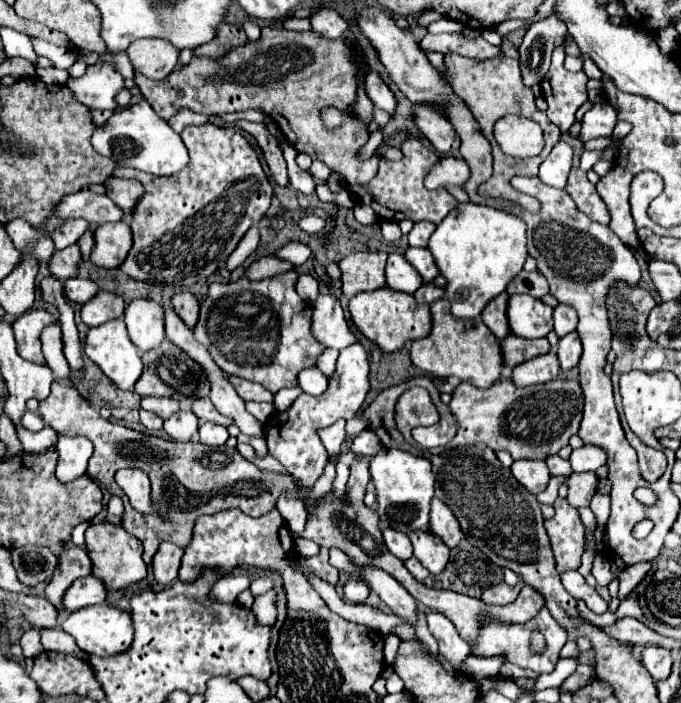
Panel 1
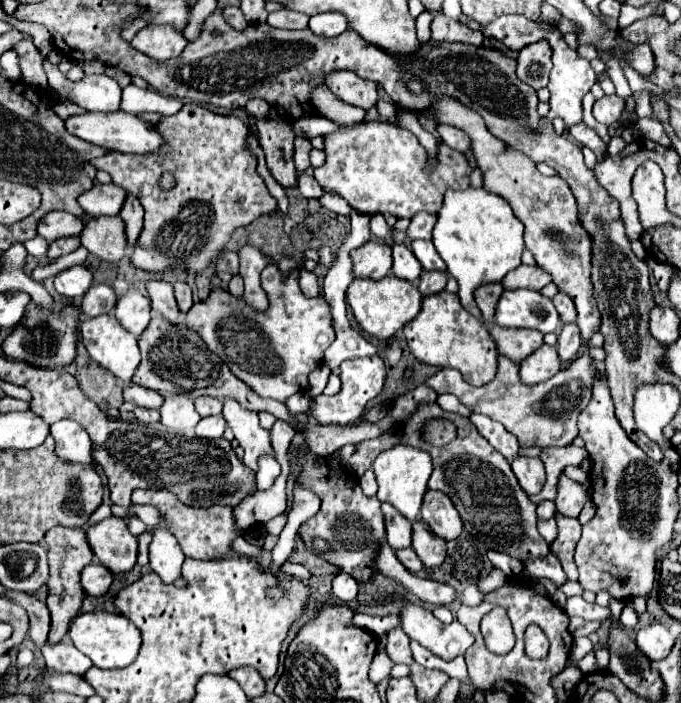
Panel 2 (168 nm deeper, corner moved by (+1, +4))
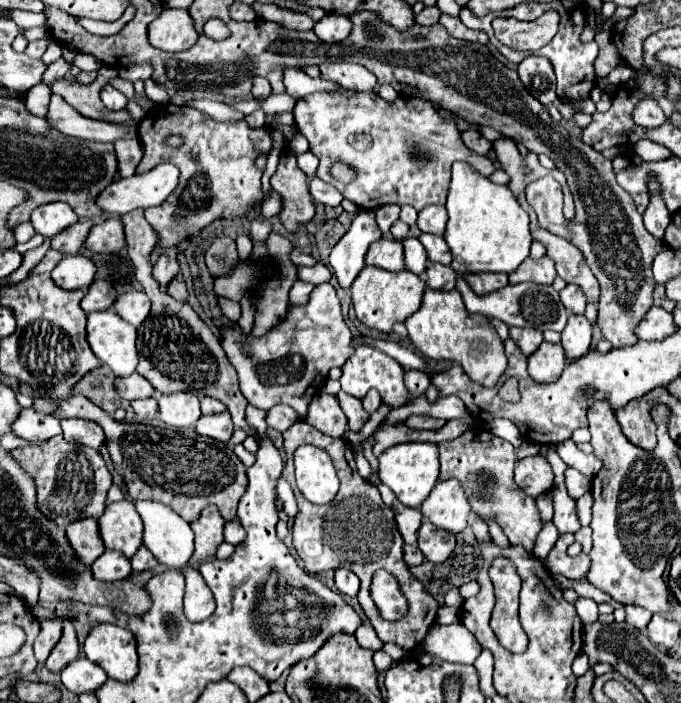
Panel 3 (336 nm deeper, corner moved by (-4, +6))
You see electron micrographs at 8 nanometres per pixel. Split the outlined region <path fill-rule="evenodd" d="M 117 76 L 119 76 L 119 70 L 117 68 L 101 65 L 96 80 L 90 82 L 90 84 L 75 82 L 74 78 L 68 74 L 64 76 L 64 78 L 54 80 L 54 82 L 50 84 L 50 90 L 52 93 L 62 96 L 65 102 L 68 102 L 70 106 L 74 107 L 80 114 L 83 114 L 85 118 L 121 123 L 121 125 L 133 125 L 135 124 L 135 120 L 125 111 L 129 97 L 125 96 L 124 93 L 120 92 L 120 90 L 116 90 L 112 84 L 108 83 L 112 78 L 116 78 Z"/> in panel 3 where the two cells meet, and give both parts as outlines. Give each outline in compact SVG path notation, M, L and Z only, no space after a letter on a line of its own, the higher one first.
M101 65L96 80L90 84L75 82L69 74L54 80L50 84L52 93L62 96L65 102L75 110L83 114L85 118L92 118L97 121L121 123L121 125L133 125L135 120L125 109L112 111L105 109L99 97L100 89L109 84L112 78L119 76L119 70L115 67Z
M106 84L102 89L100 89L99 97L102 104L104 104L105 109L112 111L119 111L125 109L128 104L128 98L120 90L116 90L112 84Z

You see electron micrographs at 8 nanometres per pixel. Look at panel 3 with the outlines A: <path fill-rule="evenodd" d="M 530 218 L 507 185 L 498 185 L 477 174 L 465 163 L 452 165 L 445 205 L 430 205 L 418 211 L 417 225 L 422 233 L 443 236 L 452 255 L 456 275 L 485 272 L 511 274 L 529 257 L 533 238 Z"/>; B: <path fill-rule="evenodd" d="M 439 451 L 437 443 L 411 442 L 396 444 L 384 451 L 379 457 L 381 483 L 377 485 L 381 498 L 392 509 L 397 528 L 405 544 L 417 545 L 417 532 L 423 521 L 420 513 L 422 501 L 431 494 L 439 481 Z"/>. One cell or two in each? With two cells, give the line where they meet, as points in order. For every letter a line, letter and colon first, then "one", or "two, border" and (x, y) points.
A: two, border (445, 205), (446, 222), (443, 235)
B: two, border (381, 483), (405, 505), (419, 509)

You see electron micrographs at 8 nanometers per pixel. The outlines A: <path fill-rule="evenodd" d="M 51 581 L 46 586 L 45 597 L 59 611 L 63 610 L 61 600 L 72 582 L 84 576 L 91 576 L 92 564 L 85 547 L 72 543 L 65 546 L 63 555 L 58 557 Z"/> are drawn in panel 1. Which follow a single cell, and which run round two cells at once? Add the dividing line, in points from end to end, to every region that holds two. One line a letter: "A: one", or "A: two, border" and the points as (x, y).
A: one

